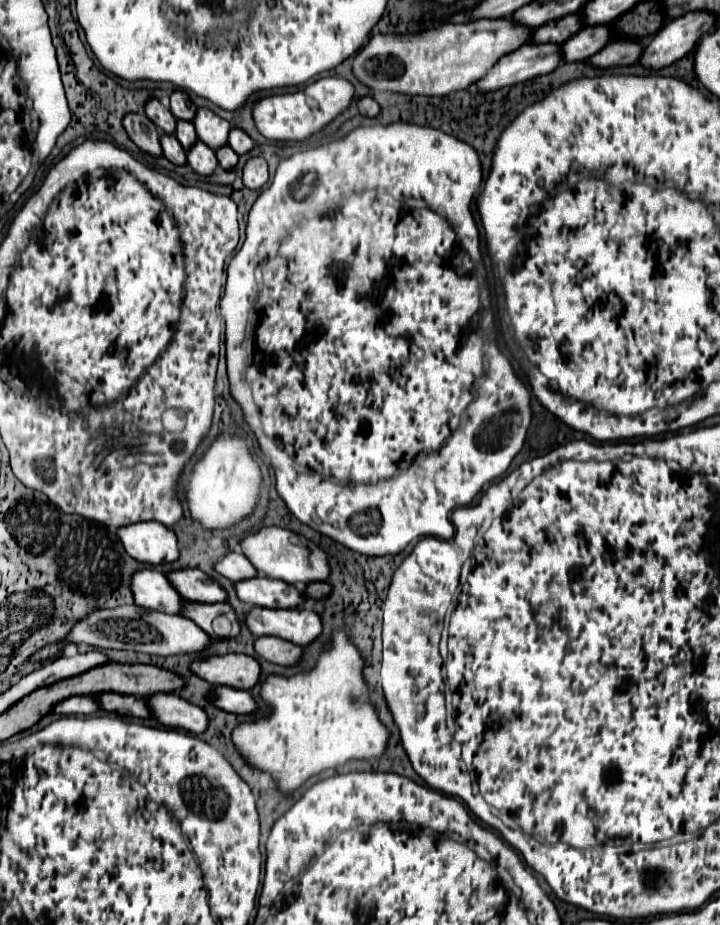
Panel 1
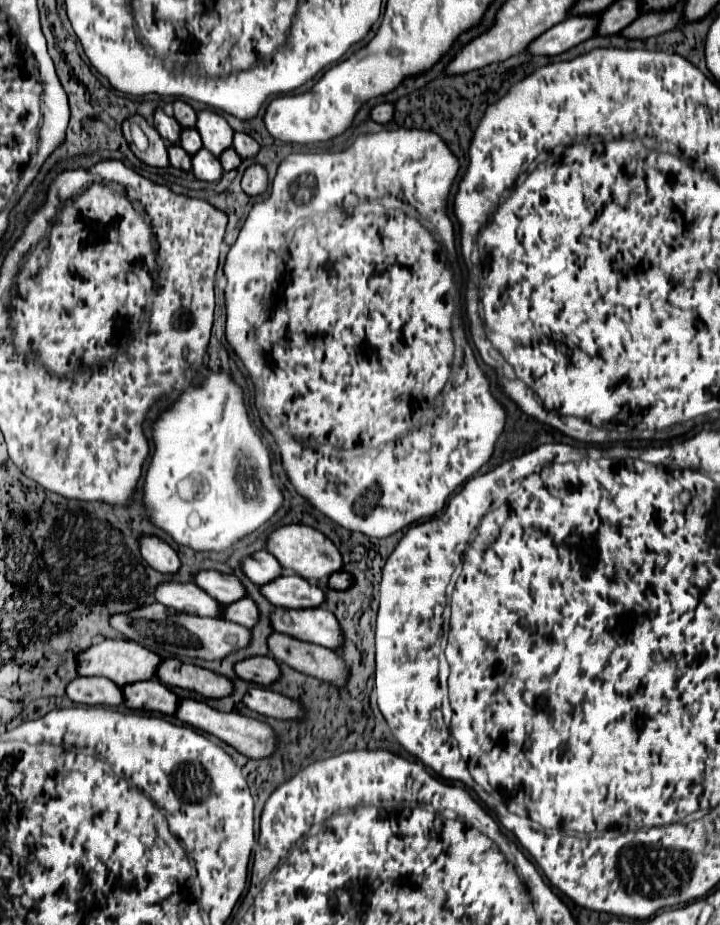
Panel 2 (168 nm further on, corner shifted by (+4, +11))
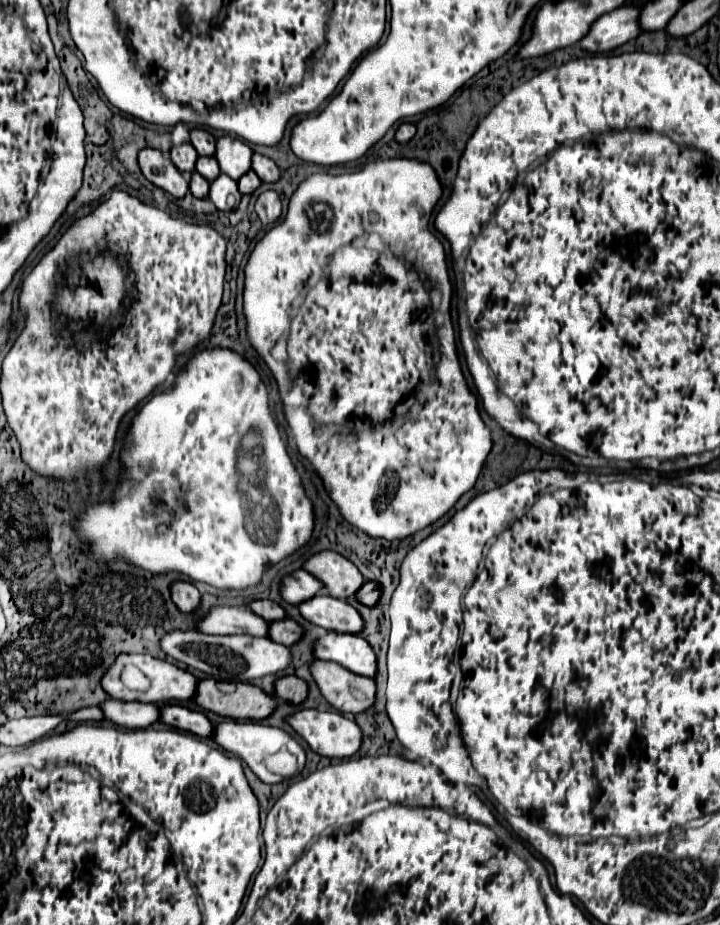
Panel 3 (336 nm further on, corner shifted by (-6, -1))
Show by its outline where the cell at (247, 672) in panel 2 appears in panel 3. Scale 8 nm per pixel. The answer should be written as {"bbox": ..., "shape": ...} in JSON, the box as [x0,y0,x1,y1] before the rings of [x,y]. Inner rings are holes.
{"bbox":[276,676,308,704],"shape":[[[282,676],[276,682],[276,698],[288,704],[302,704],[308,696],[308,684],[304,680],[300,680],[298,676]]]}

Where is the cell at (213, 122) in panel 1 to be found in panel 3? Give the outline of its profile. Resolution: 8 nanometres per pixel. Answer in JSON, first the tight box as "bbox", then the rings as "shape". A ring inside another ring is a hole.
{"bbox":[216,136,252,180],"shape":[[[224,136],[216,144],[216,160],[224,174],[240,180],[252,168],[252,148],[238,138]]]}

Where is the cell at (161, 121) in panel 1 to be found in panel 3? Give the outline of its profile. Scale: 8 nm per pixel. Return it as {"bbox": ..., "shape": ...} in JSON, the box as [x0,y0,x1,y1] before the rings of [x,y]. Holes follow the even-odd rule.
{"bbox":[170,144,198,176],"shape":[[[192,144],[174,146],[172,152],[170,152],[170,160],[174,162],[174,166],[176,166],[182,174],[186,174],[186,176],[190,176],[190,174],[196,170],[196,168],[194,168],[196,158],[198,158],[198,154],[196,154],[196,150],[194,150]]]}

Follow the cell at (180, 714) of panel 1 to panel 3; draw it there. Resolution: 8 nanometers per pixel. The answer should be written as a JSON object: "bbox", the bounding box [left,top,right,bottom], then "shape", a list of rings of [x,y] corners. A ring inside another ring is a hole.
{"bbox":[214,720,306,784],"shape":[[[226,720],[222,724],[216,726],[216,732],[214,732],[214,740],[228,752],[232,752],[234,756],[242,758],[248,768],[266,784],[276,784],[280,782],[282,778],[278,774],[272,774],[266,766],[264,766],[264,758],[270,756],[270,754],[276,754],[280,748],[288,748],[290,754],[294,754],[298,758],[298,764],[300,768],[304,768],[304,762],[306,762],[306,752],[304,748],[284,730],[280,728],[272,728],[272,726],[266,726],[266,724],[260,724],[260,722],[234,722],[234,720]]]}

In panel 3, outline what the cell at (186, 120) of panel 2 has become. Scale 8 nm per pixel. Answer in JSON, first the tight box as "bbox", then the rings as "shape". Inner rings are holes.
{"bbox":[190,128,216,156],"shape":[[[194,128],[190,132],[190,142],[200,156],[214,156],[214,152],[216,152],[216,138],[206,130],[196,130]]]}

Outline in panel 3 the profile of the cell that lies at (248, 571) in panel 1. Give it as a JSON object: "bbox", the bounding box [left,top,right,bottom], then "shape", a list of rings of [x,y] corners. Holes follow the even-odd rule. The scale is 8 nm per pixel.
{"bbox":[282,570,324,604],"shape":[[[296,570],[282,582],[282,598],[290,604],[302,604],[322,592],[324,584],[308,574],[306,570]]]}

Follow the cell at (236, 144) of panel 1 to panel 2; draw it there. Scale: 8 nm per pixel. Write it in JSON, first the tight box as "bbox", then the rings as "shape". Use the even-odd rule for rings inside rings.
{"bbox":[232,132,260,158],"shape":[[[244,132],[234,134],[234,144],[232,146],[242,158],[254,158],[258,154],[258,150],[260,150],[260,144],[252,136],[248,136]]]}

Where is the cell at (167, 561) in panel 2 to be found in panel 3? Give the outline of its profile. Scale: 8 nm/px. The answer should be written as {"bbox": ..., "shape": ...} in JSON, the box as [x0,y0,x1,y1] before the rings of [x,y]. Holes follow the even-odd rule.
{"bbox":[172,582,200,614],"shape":[[[174,582],[172,584],[172,600],[184,614],[192,614],[200,606],[200,592],[192,582]]]}

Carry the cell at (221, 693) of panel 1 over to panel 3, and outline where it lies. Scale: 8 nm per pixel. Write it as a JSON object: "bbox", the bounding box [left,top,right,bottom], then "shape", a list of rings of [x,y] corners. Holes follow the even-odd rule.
{"bbox":[288,710,362,758],"shape":[[[298,710],[288,722],[320,756],[350,758],[362,746],[360,726],[338,712]]]}

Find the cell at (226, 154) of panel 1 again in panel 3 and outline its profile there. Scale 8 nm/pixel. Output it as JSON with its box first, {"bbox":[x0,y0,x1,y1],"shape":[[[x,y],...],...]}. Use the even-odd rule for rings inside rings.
{"bbox":[238,170,260,194],"shape":[[[250,170],[248,174],[244,174],[244,176],[238,180],[238,186],[240,186],[240,192],[242,192],[242,194],[252,194],[252,192],[260,186],[260,178],[256,176],[254,170]]]}

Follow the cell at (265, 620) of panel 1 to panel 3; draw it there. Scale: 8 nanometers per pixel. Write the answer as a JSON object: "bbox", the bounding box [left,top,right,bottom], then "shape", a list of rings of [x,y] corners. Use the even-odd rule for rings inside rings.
{"bbox":[314,632,376,676],"shape":[[[328,632],[316,642],[314,650],[318,660],[332,660],[360,676],[376,676],[376,654],[372,646],[358,634]]]}

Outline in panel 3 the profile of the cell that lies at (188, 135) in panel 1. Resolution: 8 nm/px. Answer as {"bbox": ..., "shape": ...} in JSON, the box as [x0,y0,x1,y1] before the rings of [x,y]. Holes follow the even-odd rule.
{"bbox":[196,156,220,182],"shape":[[[200,156],[198,162],[196,162],[196,170],[198,170],[204,178],[208,178],[210,182],[216,180],[218,174],[220,174],[220,168],[218,168],[218,162],[216,162],[214,156],[212,156],[212,158],[204,158],[204,156]]]}

